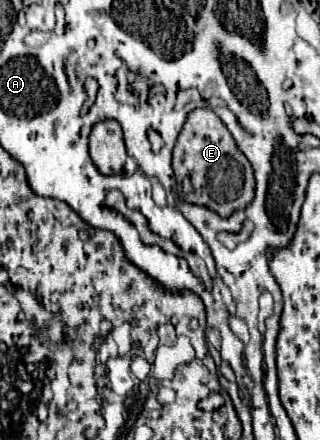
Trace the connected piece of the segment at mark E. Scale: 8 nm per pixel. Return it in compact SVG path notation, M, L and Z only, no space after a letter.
M198 108L186 116L172 152L172 168L176 182L182 186L182 200L206 206L220 216L230 216L234 210L248 206L254 198L252 166L212 110Z

